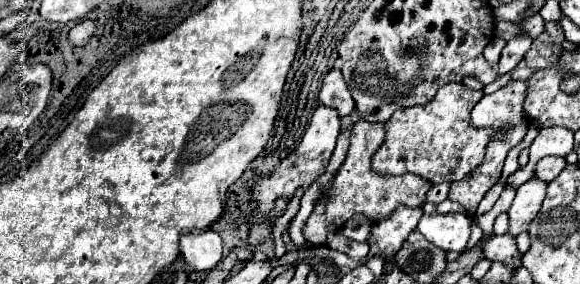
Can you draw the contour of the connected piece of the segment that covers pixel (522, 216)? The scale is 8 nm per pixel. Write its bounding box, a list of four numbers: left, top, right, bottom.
[509,177,549,237]

